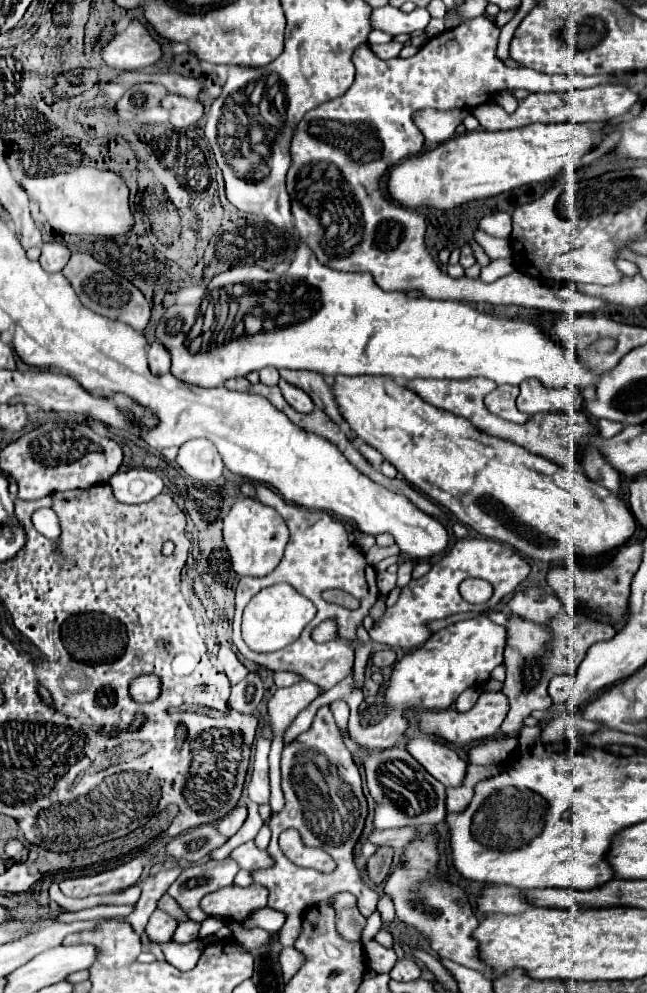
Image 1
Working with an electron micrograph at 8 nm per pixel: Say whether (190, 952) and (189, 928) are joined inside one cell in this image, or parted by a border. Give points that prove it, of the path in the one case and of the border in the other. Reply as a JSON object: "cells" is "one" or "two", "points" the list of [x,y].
{"cells":"two","points":[[171,940],[172,942],[185,944],[190,943],[195,939],[198,939]]}

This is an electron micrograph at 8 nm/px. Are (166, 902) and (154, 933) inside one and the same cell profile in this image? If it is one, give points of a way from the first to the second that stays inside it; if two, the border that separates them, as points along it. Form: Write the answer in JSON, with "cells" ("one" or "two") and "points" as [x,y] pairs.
{"cells":"two","points":[[156,909],[160,909],[162,912],[168,913],[171,917],[174,917],[178,921],[178,924]]}

